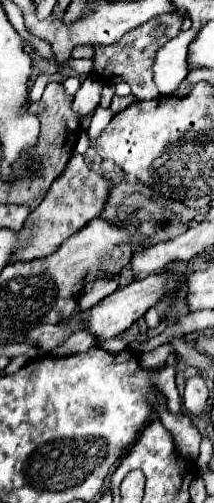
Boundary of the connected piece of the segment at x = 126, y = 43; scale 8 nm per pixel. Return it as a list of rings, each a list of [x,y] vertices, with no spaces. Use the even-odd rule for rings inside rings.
[[[160,16],[160,18],[154,18],[134,30],[130,30],[128,34],[124,34],[118,42],[114,44],[108,44],[108,46],[102,46],[102,44],[94,44],[94,57],[92,58],[94,63],[94,72],[98,76],[114,76],[114,78],[120,78],[124,80],[126,84],[132,86],[132,94],[138,98],[138,100],[150,100],[154,96],[160,96],[156,84],[154,84],[154,78],[152,78],[152,64],[154,64],[154,54],[158,52],[158,40],[152,36],[152,30],[160,24],[166,26],[166,32],[162,34],[160,42],[166,42],[170,38],[174,38],[178,32],[180,32],[180,22],[182,18],[180,16]]]

